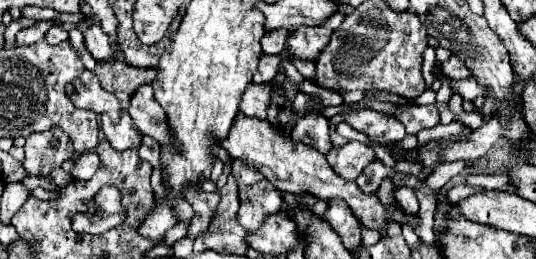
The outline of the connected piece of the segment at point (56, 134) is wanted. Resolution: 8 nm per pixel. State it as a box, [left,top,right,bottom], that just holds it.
[25,126,73,176]

